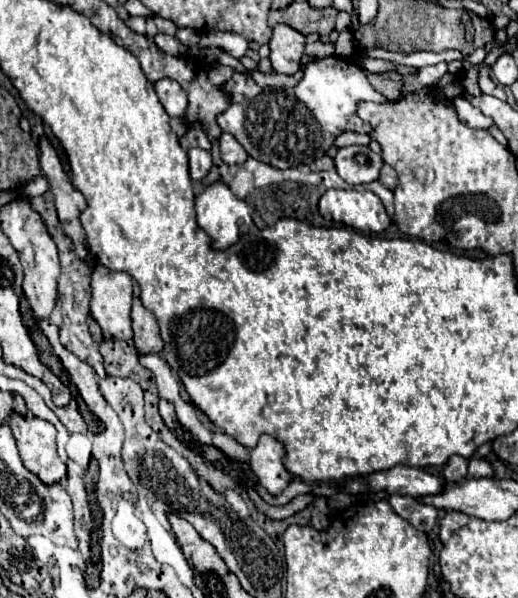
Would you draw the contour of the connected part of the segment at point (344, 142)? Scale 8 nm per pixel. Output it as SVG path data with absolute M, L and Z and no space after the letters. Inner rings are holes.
M345 132L345 134L341 134L341 136L335 140L335 146L337 146L337 148L343 148L343 146L351 146L351 144L363 144L363 146L367 146L369 142L371 142L371 136L369 136L369 134Z

